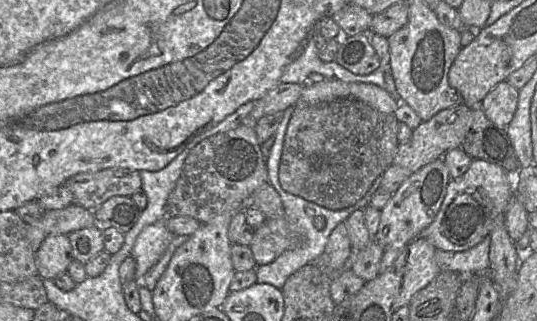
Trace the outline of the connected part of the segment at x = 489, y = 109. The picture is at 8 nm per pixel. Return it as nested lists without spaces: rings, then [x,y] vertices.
[[[505,80],[488,92],[480,107],[493,123],[507,127],[515,115],[518,101],[519,90]]]

